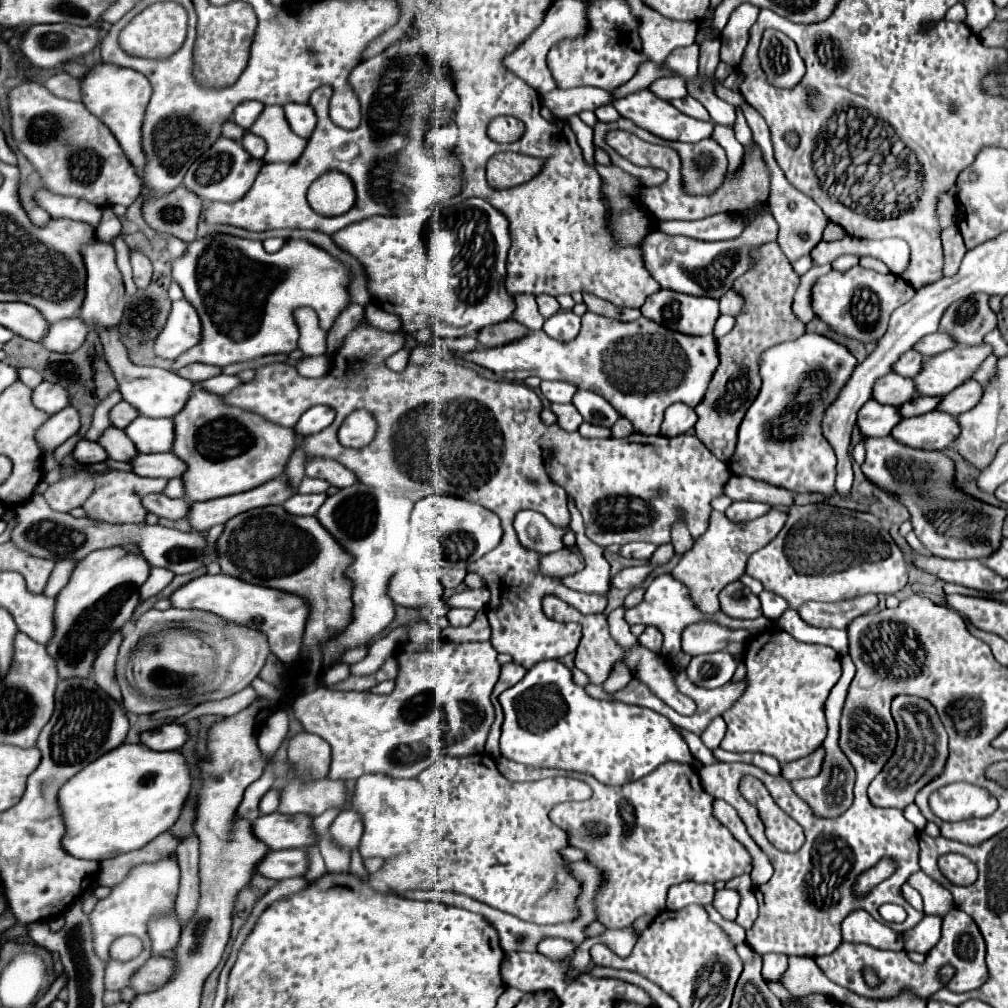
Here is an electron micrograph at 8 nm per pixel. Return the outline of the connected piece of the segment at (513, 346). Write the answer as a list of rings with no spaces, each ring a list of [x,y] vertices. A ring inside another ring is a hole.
[[[590,312],[582,316],[582,330],[572,342],[552,340],[548,338],[544,330],[538,330],[538,332],[526,334],[524,338],[516,342],[510,342],[498,348],[472,350],[458,356],[466,362],[474,362],[482,368],[492,370],[496,376],[504,380],[514,382],[514,378],[524,380],[528,376],[538,376],[540,380],[560,380],[560,382],[574,384],[576,388],[594,390],[596,394],[606,398],[618,410],[620,416],[628,418],[634,430],[640,434],[658,434],[662,418],[664,418],[664,410],[674,402],[684,402],[692,408],[698,406],[706,394],[706,388],[712,380],[714,370],[720,364],[716,348],[714,348],[714,336],[710,334],[706,338],[690,338],[690,336],[682,336],[678,332],[666,330],[664,326],[658,326],[656,322],[650,322],[644,316],[634,322],[624,324],[624,322],[610,320],[598,314],[590,314]]]

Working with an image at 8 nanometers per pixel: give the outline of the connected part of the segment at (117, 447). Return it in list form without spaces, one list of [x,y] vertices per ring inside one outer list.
[[[108,428],[102,438],[98,440],[98,444],[108,452],[108,456],[112,460],[120,460],[120,462],[130,462],[130,458],[138,456],[138,450],[134,446],[134,442],[124,434],[124,430],[120,428]]]

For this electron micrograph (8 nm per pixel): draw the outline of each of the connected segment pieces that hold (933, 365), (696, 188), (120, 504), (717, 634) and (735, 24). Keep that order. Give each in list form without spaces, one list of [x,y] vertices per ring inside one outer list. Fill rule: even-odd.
[[[990,344],[978,346],[956,346],[938,356],[926,360],[926,370],[914,380],[918,382],[920,394],[950,394],[954,388],[974,376],[982,362],[992,354]]]
[[[706,138],[694,144],[690,142],[666,142],[666,144],[676,148],[682,158],[682,180],[684,180],[684,190],[688,194],[712,194],[722,184],[728,160],[718,142]],[[698,156],[710,158],[708,170],[700,170],[700,166],[696,164]]]
[[[112,470],[108,474],[94,474],[96,476],[96,490],[90,494],[90,498],[84,502],[84,510],[88,512],[88,518],[102,520],[102,522],[114,522],[114,524],[142,524],[146,516],[146,508],[142,506],[142,496],[150,492],[162,492],[168,484],[166,478],[142,478],[136,474]]]
[[[700,622],[688,626],[682,632],[682,652],[698,656],[726,650],[726,646],[737,639],[739,632],[741,631],[726,630],[714,622]]]
[[[758,7],[736,8],[720,35],[720,60],[728,66],[738,66],[748,44],[748,30],[756,22]]]

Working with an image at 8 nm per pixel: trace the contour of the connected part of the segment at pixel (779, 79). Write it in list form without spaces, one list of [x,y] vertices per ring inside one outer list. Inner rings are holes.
[[[766,30],[760,44],[762,70],[768,82],[780,88],[794,86],[792,82],[792,48],[794,42],[780,30]]]

